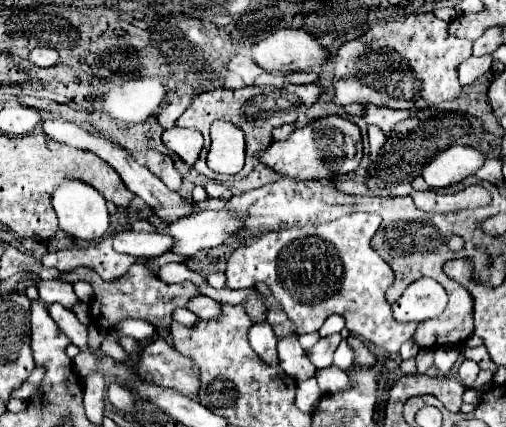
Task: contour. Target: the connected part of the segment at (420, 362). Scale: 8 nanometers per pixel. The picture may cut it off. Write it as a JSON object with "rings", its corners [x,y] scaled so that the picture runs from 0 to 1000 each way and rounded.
{"rings":[[[828,820],[824,838],[824,876],[840,876],[848,857],[856,857],[856,834],[852,834],[852,820]]]}

